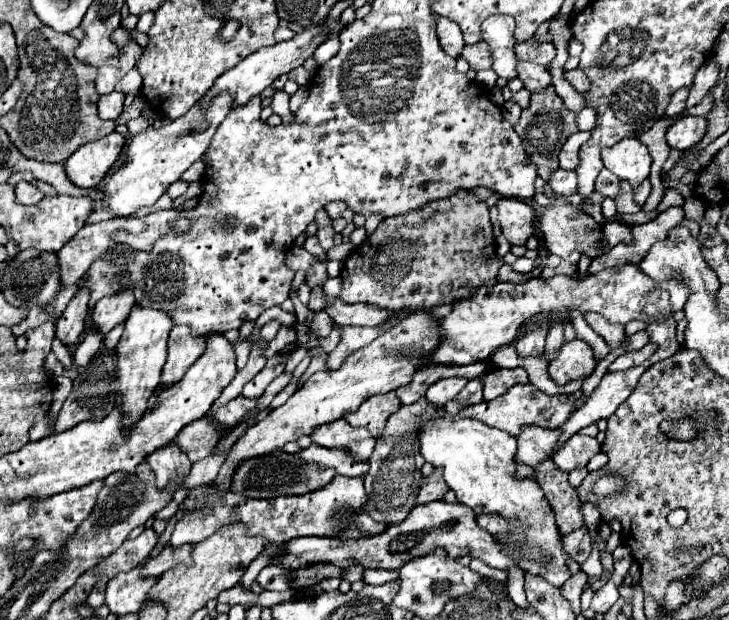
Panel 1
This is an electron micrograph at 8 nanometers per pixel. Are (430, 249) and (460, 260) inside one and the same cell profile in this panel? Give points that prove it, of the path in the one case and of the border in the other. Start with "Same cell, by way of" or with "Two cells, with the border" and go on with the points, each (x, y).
Same cell, by way of (444, 263)

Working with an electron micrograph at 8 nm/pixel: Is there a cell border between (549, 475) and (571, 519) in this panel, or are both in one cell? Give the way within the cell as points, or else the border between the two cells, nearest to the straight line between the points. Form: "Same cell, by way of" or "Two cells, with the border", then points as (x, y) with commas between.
Same cell, by way of (562, 516)

